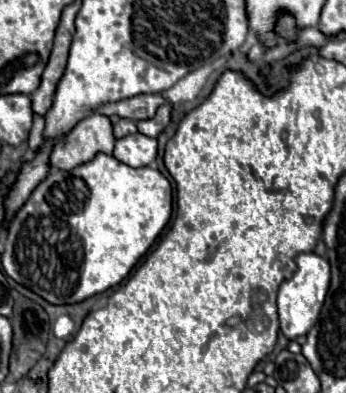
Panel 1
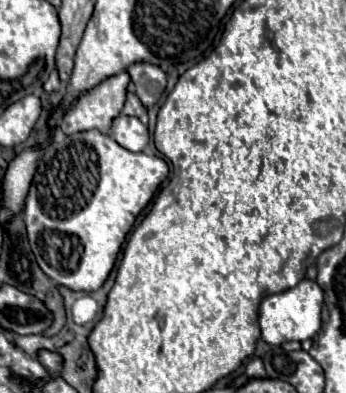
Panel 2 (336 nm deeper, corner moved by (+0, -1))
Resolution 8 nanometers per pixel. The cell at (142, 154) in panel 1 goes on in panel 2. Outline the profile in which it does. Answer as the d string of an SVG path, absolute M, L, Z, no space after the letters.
M120 114L112 128L110 128L110 136L126 150L130 152L142 152L146 146L148 146L148 128L138 120L138 118L132 118L132 116L124 116Z

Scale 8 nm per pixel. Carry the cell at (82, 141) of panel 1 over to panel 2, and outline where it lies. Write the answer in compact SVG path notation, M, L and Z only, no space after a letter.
M120 72L80 96L60 120L60 130L64 134L76 134L82 130L100 130L102 134L108 134L114 118L122 112L128 82L128 72Z

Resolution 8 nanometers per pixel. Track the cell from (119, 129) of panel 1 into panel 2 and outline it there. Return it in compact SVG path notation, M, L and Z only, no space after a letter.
M128 94L122 114L126 114L126 116L138 116L138 118L140 118L142 114L146 114L146 108L142 106L142 102L138 100L136 94Z

